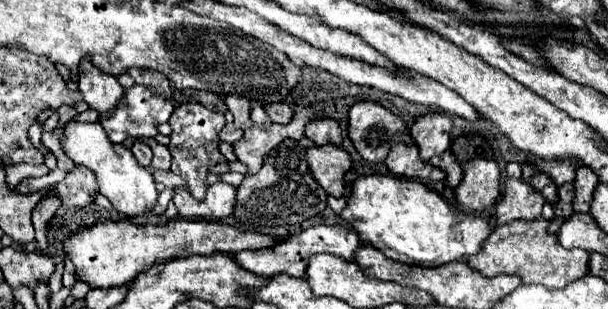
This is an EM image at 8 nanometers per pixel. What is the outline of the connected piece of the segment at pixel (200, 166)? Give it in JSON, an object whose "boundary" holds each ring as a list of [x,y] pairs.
{"boundary":[[[189,101],[189,103],[179,105],[171,113],[169,125],[171,125],[171,135],[169,135],[171,141],[169,141],[167,149],[171,153],[171,171],[187,181],[189,193],[193,197],[203,201],[205,189],[207,189],[205,177],[209,173],[209,167],[225,161],[225,157],[219,151],[219,131],[225,127],[225,115],[209,111],[195,101]]]}

